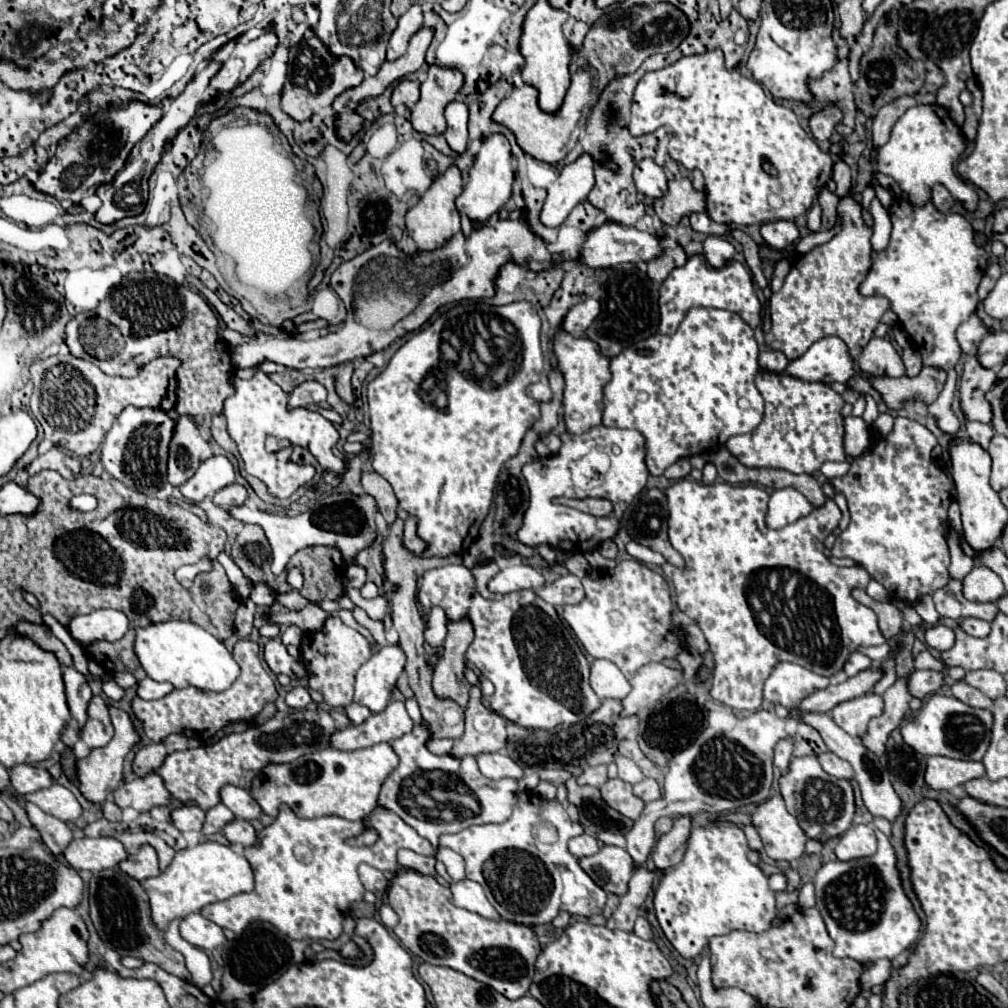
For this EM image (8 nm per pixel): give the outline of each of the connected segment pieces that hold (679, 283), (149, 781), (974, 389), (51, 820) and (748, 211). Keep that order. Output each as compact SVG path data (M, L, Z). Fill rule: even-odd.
M694 254L688 258L688 262L680 268L674 268L670 276L660 286L660 334L674 334L674 330L680 326L684 314L694 306L706 306L706 308L720 308L734 314L740 314L740 318L750 326L756 328L760 324L760 312L762 304L754 292L752 275L740 262L730 260L722 268L712 268L702 254Z
M150 772L142 778L134 778L132 782L124 782L114 790L114 802L120 808L134 808L138 812L146 812L152 806L166 806L170 802L170 792L164 788L164 782L158 774Z
M974 352L964 364L964 374L960 380L962 412L968 416L968 420L980 420L990 424L992 408L990 402L986 400L986 392L992 388L994 380L996 380L994 370L984 368Z
M24 802L24 810L32 822L32 826L40 832L42 836L42 842L52 850L54 856L62 854L64 848L70 844L72 840L72 832L70 828L66 826L66 822L42 812L36 804L32 802Z
M722 60L722 68L710 76L710 80L702 80L694 92L666 92L662 96L662 84L654 84L656 72L650 72L650 84L638 84L632 100L632 120L630 120L630 134L642 136L654 132L660 126L676 126L676 134L686 138L694 138L698 142L696 152L696 170L704 174L706 182L706 212L714 222L720 224L762 224L772 220L794 220L796 216L808 212L816 194L826 186L832 176L834 160L828 152L824 152L816 140L812 140L802 126L798 124L796 114L786 108L784 104L776 102L774 98L766 96L760 82L742 76L736 70L728 70ZM770 162L776 168L776 176L768 174L762 164Z

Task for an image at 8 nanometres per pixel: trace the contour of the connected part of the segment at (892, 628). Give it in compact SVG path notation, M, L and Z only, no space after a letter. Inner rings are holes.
M860 588L852 590L852 596L854 596L860 604L864 604L864 606L868 606L868 608L872 608L872 610L876 612L878 622L880 622L880 630L882 630L882 634L884 634L888 640L892 640L894 636L900 634L900 628L902 628L902 612L900 612L892 602L878 602L878 600L870 598L870 596L868 596L864 590L860 590Z

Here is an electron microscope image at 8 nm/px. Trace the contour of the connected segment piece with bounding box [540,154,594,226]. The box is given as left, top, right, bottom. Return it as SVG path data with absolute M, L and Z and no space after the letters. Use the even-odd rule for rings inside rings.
M582 154L572 164L566 164L560 178L548 188L548 198L540 212L540 220L546 226L560 226L570 210L586 200L594 188L594 160L590 154Z

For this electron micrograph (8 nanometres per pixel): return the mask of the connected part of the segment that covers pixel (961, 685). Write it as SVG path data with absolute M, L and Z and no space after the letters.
M956 682L956 684L952 686L952 694L954 694L958 700L962 700L964 704L970 704L970 706L974 706L974 708L990 708L990 704L994 704L986 694L982 694L980 690L972 688L972 686L966 684L966 682Z

